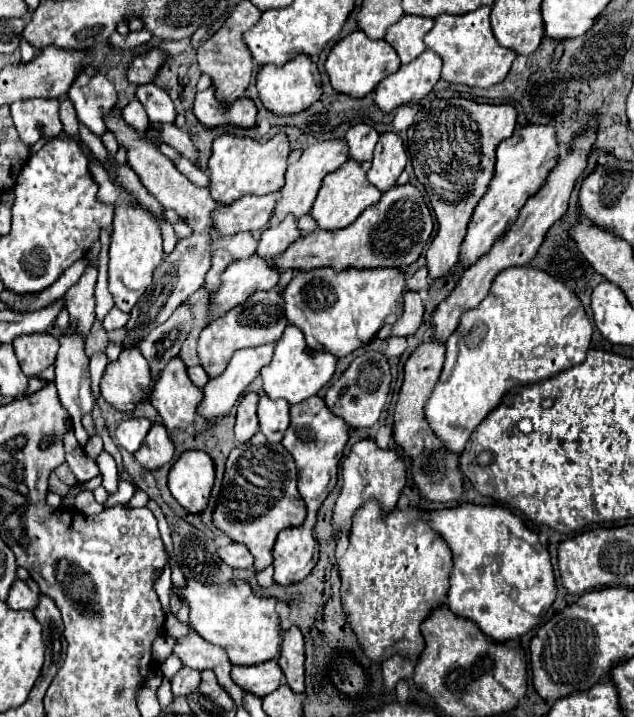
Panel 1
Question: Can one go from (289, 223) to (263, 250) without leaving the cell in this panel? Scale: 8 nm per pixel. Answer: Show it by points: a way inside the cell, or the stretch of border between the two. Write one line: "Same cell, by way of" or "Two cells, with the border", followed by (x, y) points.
Same cell, by way of (274, 236)

